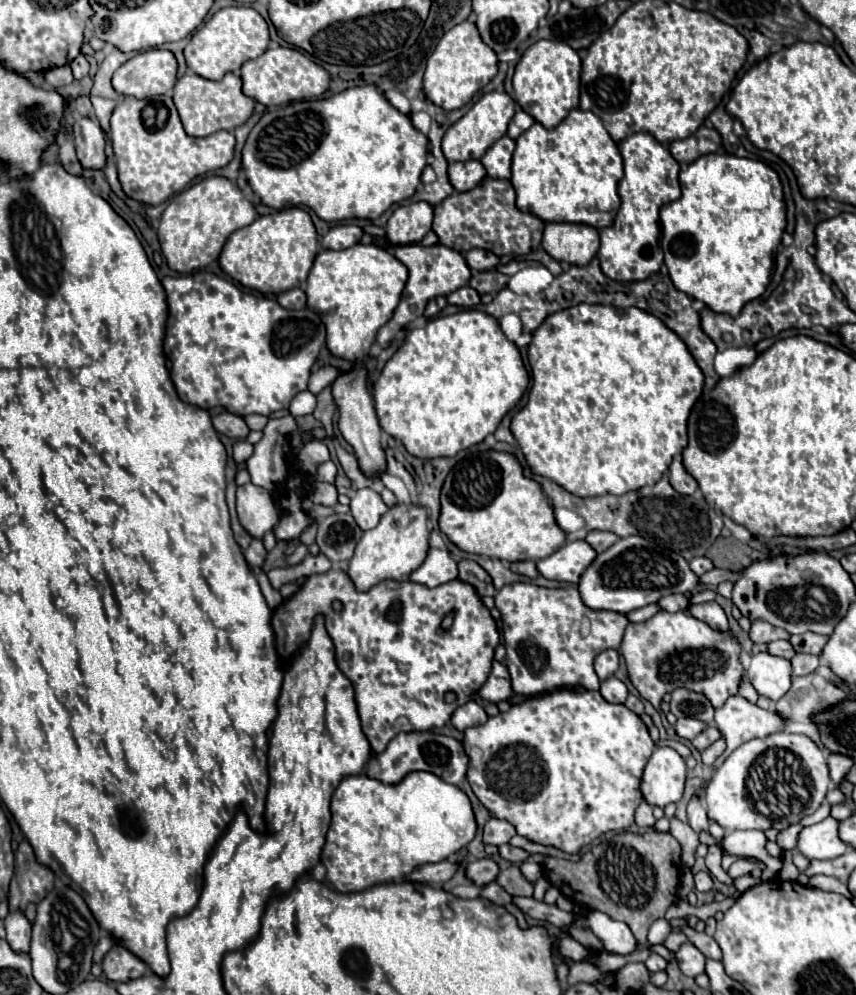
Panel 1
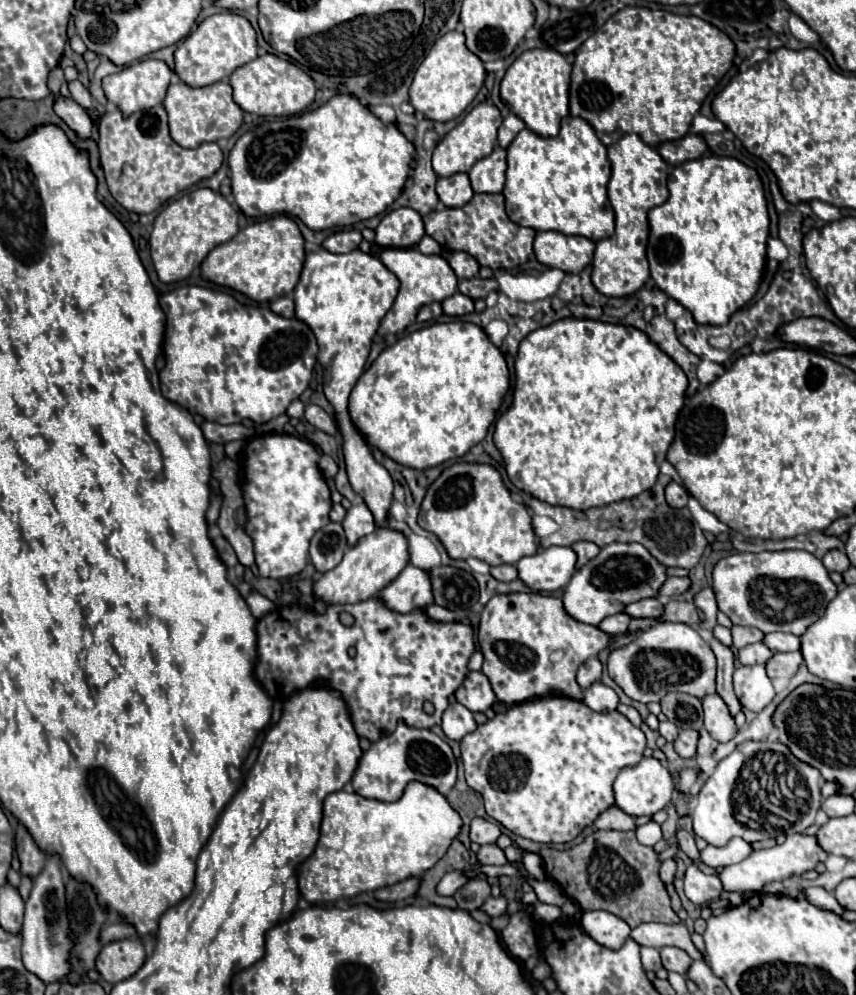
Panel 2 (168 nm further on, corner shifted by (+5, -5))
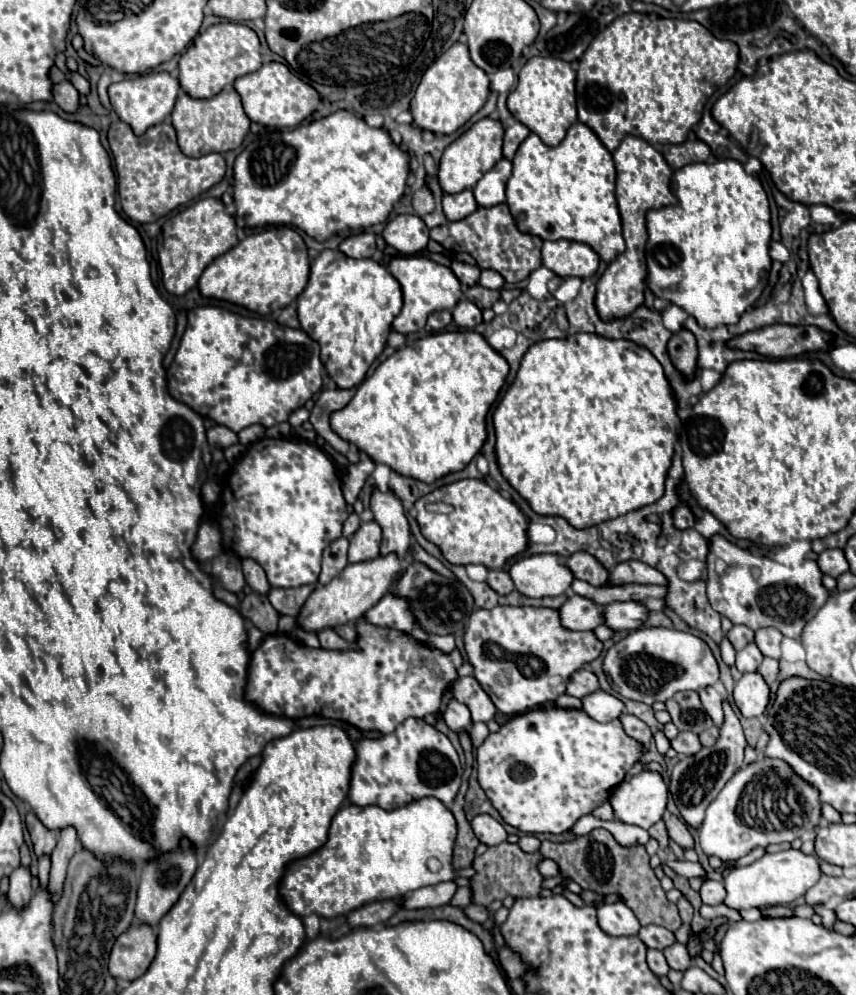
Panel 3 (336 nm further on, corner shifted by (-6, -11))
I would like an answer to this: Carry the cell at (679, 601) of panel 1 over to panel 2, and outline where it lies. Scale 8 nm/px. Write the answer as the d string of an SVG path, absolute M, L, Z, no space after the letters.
M650 597L644 601L636 601L636 605L628 605L626 613L632 617L660 617L664 613L664 605L660 603L660 599Z

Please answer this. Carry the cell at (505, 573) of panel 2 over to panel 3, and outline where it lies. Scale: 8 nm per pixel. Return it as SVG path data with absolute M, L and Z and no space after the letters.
M489 571L487 585L493 591L497 591L499 595L509 595L513 591L513 583L511 583L511 577L507 575L507 571Z

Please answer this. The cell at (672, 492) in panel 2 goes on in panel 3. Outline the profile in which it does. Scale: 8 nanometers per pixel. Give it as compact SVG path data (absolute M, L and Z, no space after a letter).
M679 505L679 507L675 507L675 511L673 511L673 525L677 527L677 529L691 529L693 525L695 525L695 519L693 519L693 515L691 515L691 511L687 511L687 507L683 507L683 505Z

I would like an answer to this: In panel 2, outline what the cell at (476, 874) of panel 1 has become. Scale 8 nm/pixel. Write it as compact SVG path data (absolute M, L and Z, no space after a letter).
M452 871L452 873L446 873L442 877L442 881L438 883L436 891L440 895L454 895L462 885L466 885L470 879L464 875L464 871Z

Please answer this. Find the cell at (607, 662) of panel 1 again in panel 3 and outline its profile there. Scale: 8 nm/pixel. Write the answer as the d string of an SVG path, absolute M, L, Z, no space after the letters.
M579 669L579 671L575 671L575 675L571 675L565 693L571 695L571 697L579 697L581 699L581 697L585 697L591 691L597 691L597 689L599 689L597 677L589 669Z

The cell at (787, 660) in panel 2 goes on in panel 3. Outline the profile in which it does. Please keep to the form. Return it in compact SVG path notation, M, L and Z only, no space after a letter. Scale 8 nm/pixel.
M765 657L757 671L763 675L763 679L765 679L767 683L773 683L773 681L777 679L777 675L779 675L779 663L777 663L777 659Z

